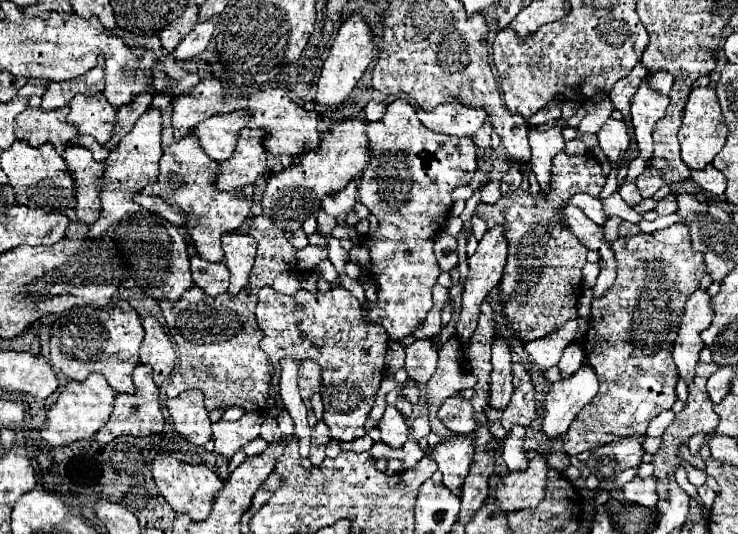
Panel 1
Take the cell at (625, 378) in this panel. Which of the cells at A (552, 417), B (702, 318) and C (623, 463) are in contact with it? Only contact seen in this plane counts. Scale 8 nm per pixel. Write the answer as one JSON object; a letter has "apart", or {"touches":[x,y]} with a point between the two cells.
{"A":{"touches":[589,401]},"B":{"touches":[678,330]},"C":{"touches":[618,438]}}

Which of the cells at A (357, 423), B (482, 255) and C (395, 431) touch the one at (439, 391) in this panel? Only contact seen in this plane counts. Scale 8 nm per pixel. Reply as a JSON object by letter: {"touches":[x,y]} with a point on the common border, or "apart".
{"A":"apart","B":{"touches":[459,342]},"C":"apart"}

